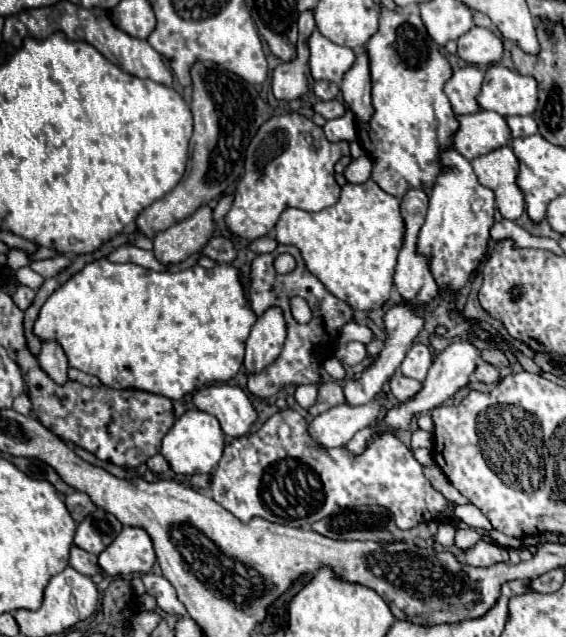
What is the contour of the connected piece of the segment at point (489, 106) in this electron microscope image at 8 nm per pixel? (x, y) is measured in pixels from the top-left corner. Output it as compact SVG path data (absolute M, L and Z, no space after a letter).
M491 65L485 73L477 97L481 109L507 115L531 115L537 107L537 83L533 77L509 71L503 65Z

